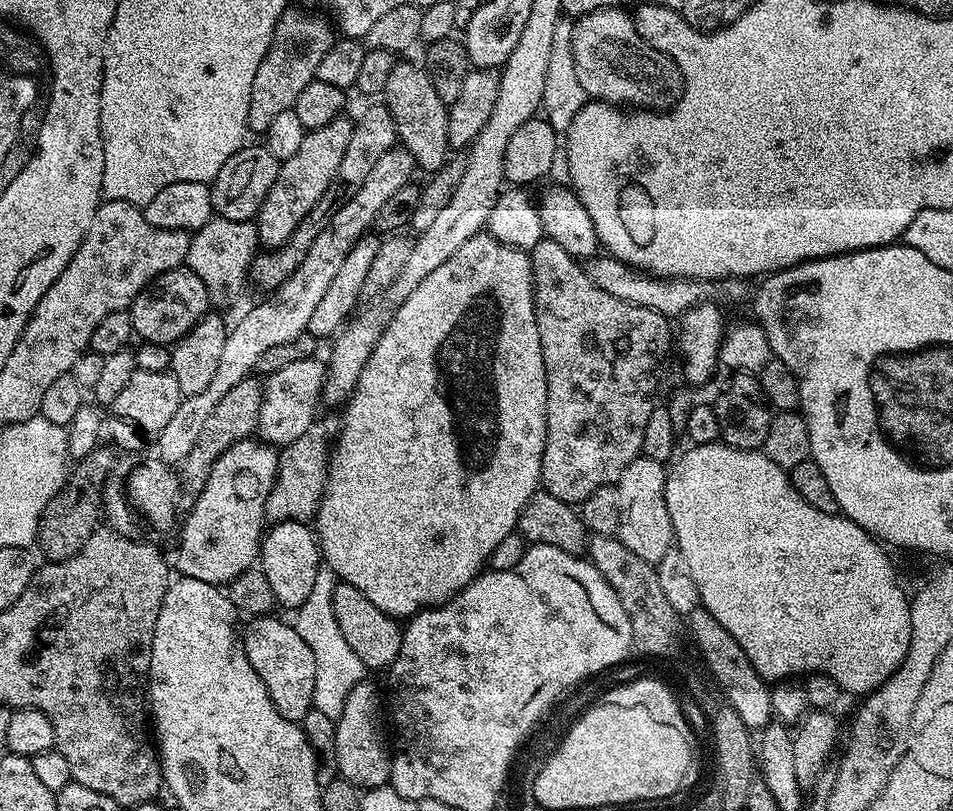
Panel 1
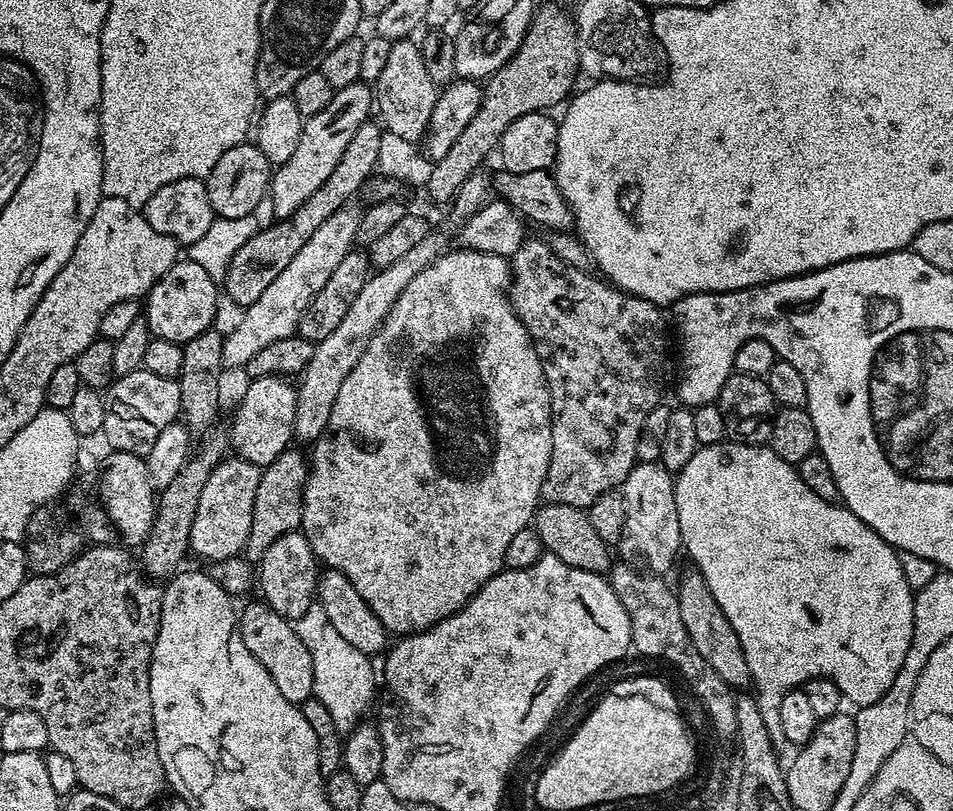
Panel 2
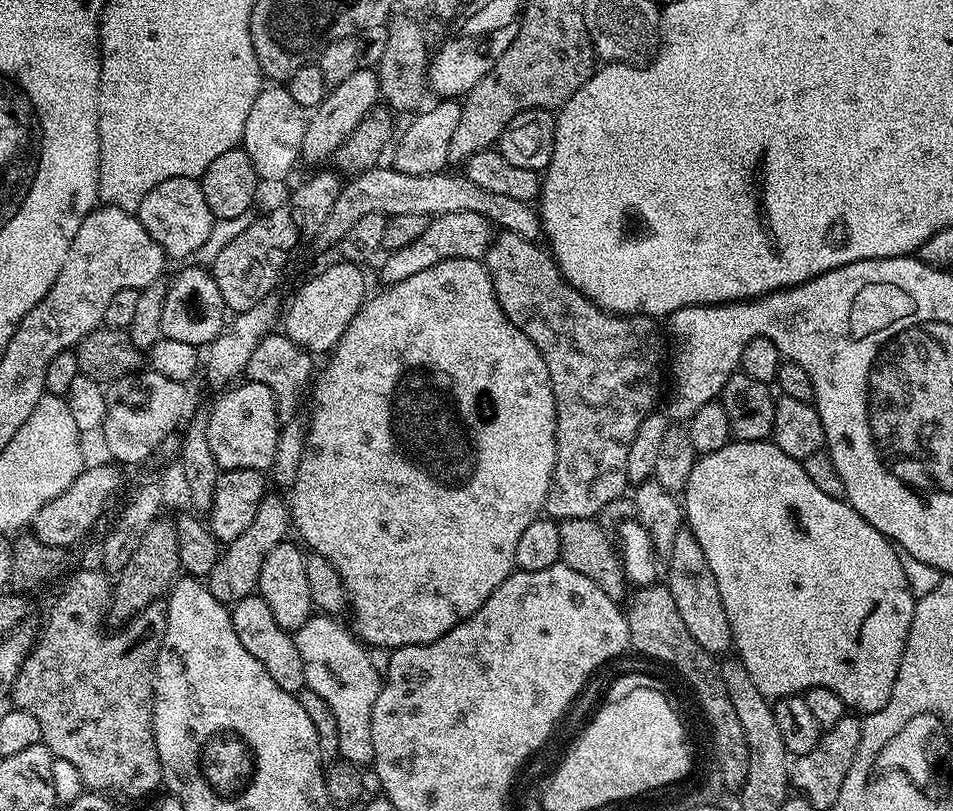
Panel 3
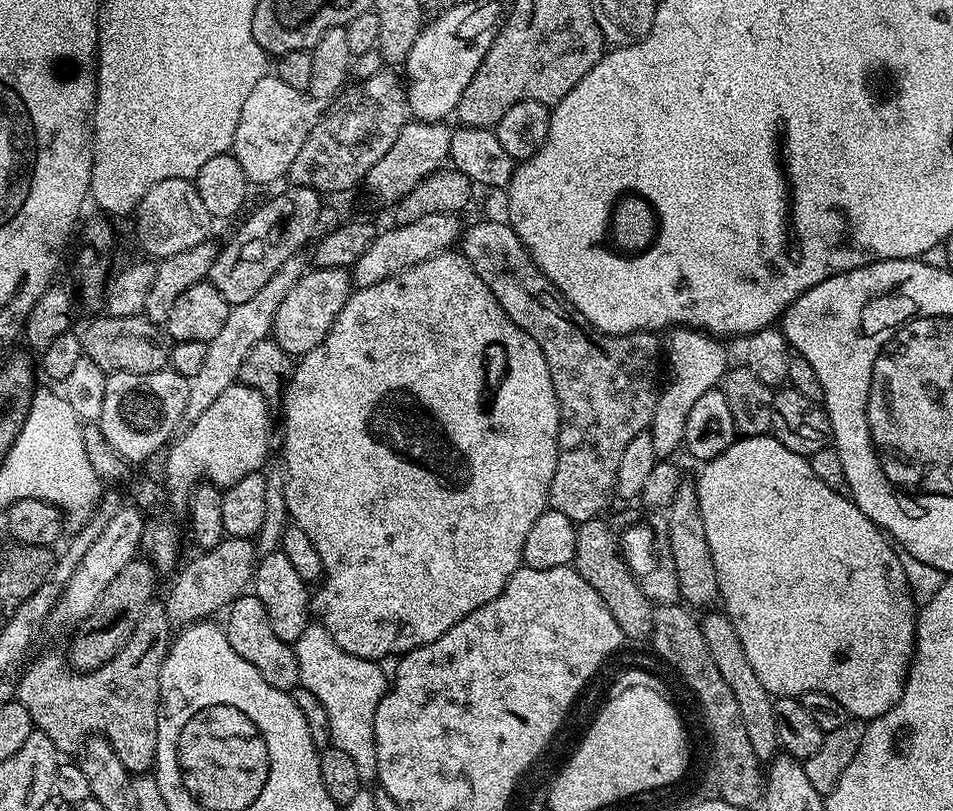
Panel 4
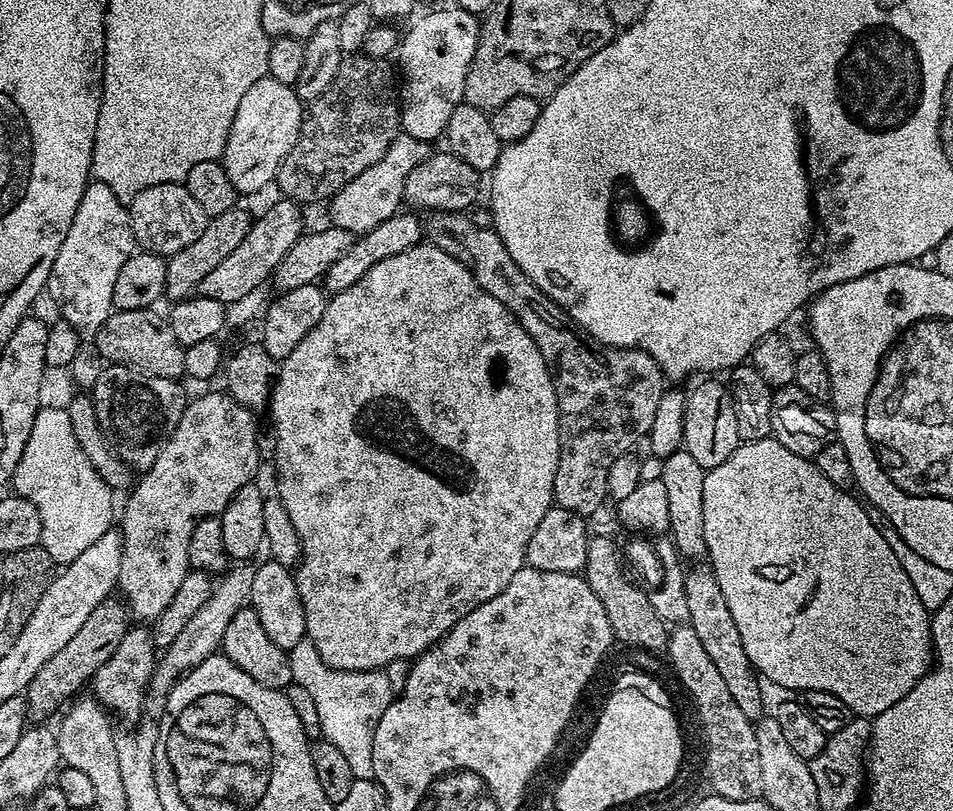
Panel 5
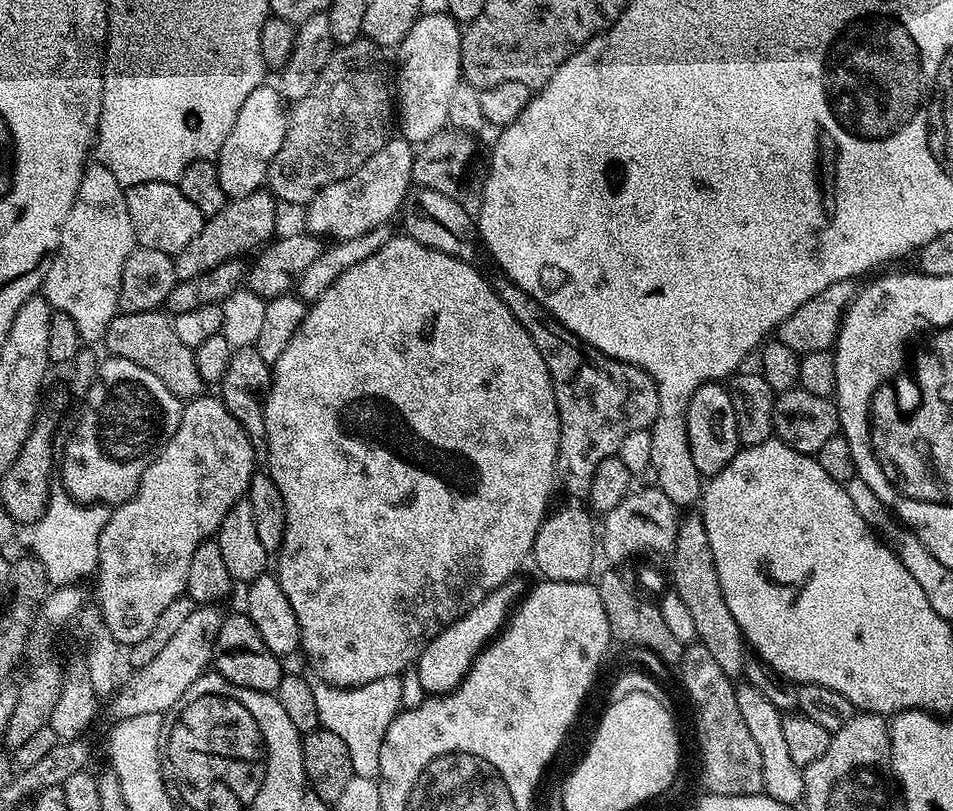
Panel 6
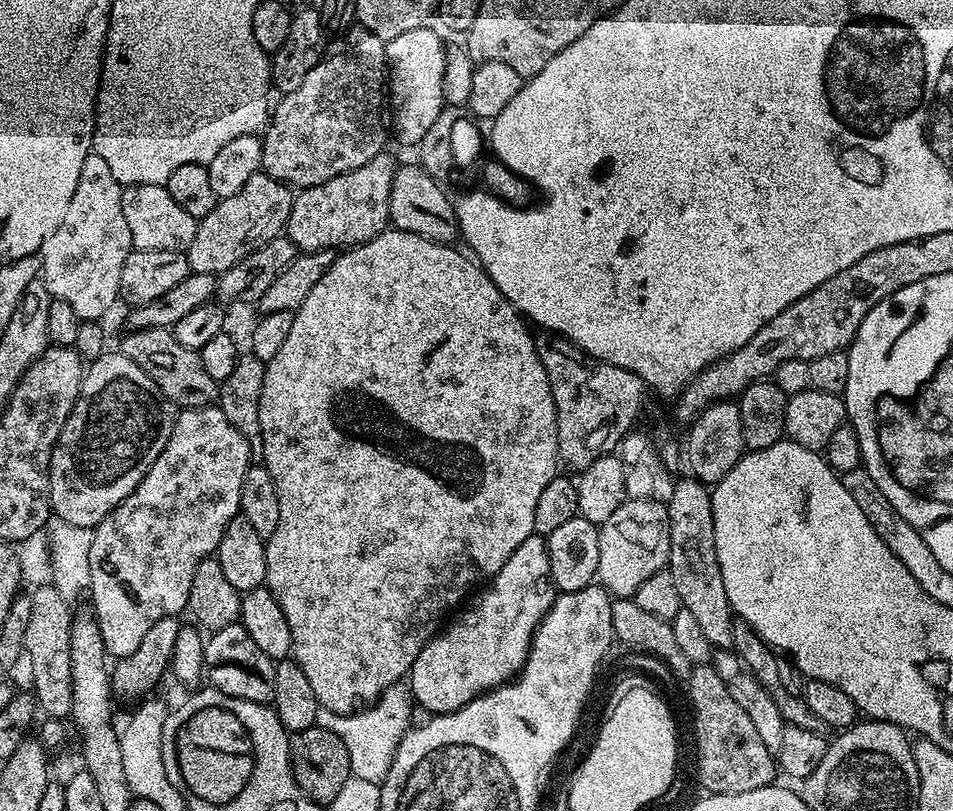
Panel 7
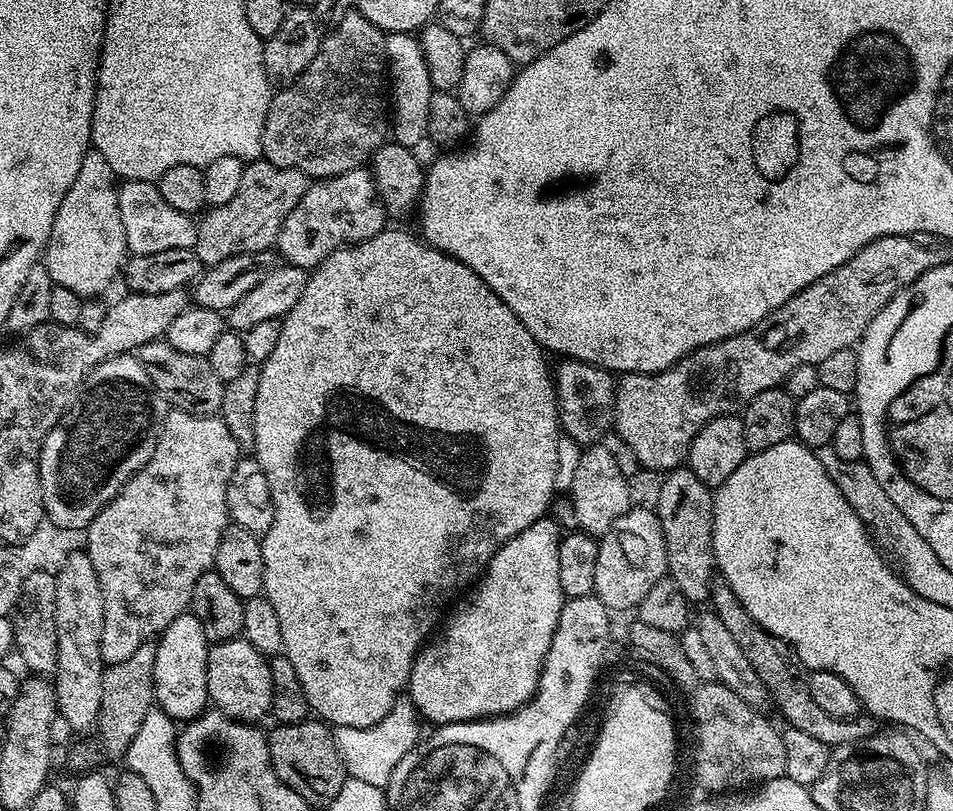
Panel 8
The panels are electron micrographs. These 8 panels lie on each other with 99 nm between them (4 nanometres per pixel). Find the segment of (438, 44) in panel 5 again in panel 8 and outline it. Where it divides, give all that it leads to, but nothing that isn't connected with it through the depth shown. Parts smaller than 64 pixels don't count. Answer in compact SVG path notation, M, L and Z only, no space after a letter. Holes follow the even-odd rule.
M389 32L384 38L386 72L390 77L390 136L395 143L415 149L420 139L427 137L427 118L429 117L430 96L434 91L430 82L430 70L420 49L419 39L410 32Z

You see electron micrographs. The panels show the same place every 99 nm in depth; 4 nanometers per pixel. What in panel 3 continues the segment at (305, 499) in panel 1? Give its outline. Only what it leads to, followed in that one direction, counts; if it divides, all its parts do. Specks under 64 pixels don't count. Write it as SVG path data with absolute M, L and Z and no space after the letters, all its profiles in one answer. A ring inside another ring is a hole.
M265 494L262 502L258 502L258 514L254 514L254 522L250 522L250 526L246 526L246 530L243 534L238 534L238 538L223 545L216 565L206 577L206 586L210 594L214 594L218 602L229 606L237 600L253 595L257 591L258 574L262 574L262 562L266 562L266 554L270 554L274 546L285 543L287 536L284 535L287 534L288 528L290 532L291 524L289 501L285 497L283 500L280 496Z

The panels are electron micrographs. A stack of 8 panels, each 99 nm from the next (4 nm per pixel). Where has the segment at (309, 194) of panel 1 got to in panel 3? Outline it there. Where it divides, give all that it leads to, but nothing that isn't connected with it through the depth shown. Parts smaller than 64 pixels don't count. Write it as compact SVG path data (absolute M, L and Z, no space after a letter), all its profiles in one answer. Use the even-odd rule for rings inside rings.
M356 68L346 82L331 89L324 101L307 117L306 134L302 138L300 160L308 164L320 164L323 160L331 161L336 152L346 142L346 138L367 120L380 95L380 73L376 68Z

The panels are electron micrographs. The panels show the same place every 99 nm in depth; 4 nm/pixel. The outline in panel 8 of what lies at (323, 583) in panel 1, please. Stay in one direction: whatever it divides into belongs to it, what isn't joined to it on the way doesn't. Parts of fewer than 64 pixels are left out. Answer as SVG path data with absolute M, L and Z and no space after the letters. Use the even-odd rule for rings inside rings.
M397 698L394 706L390 706L390 714L386 714L382 722L374 722L374 726L333 727L334 746L338 750L338 758L342 758L345 773L358 782L387 789L394 770L398 770L398 762L402 762L402 758L406 758L406 754L410 754L410 750L414 750L420 743L420 724L422 725L422 717L412 705L411 699Z

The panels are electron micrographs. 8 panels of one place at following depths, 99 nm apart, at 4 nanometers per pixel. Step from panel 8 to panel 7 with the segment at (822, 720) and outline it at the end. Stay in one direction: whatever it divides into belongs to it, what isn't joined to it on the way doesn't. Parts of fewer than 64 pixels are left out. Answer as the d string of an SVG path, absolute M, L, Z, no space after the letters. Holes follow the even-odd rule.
M733 619L732 625L734 626L734 638L731 651L740 655L742 662L746 662L750 674L754 674L754 678L758 678L758 682L762 682L762 690L766 690L766 694L770 694L770 698L774 698L774 706L778 706L778 714L782 714L785 724L802 726L802 730L824 732L825 726L822 718L810 714L810 706L806 706L805 677L801 676L791 659L765 642L745 620Z

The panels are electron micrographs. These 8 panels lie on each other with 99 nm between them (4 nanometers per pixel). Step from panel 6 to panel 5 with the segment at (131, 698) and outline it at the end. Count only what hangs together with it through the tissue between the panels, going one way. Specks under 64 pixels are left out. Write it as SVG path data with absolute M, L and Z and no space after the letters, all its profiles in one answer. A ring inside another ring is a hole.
M236 562L215 581L210 598L206 598L202 610L198 610L198 614L194 614L194 618L190 618L190 622L182 626L178 638L174 638L174 642L170 642L170 646L163 649L156 671L152 673L150 688L153 693L156 691L166 694L191 668L221 651L229 622L234 619L234 614L238 614L238 610L245 608L250 601L250 585L254 583L255 573L255 563Z

